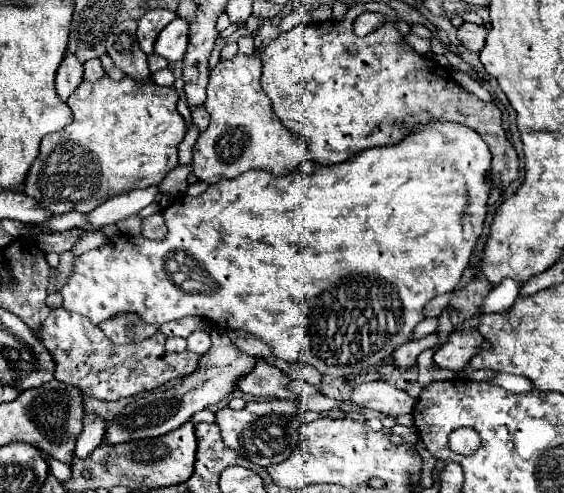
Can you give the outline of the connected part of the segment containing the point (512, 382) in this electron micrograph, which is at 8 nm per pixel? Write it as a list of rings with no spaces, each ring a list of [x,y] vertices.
[[[497,374],[491,378],[491,382],[503,386],[505,390],[511,390],[511,392],[531,392],[533,390],[533,384],[529,378],[515,376],[515,374]]]

